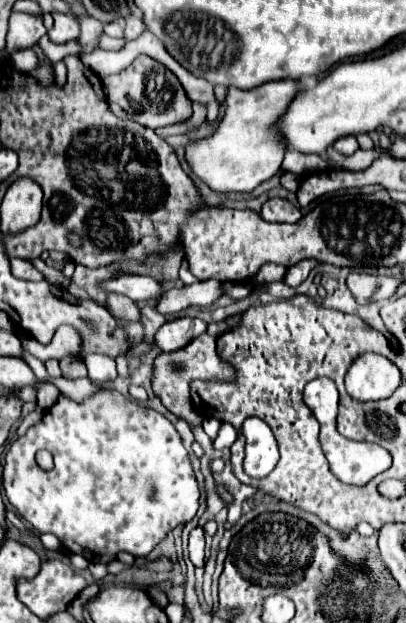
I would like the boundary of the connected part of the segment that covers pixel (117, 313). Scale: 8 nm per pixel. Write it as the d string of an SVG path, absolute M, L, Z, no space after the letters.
M108 294L106 308L114 318L126 320L130 324L140 320L140 308L136 306L136 302L132 302L130 298L122 298L120 294Z

